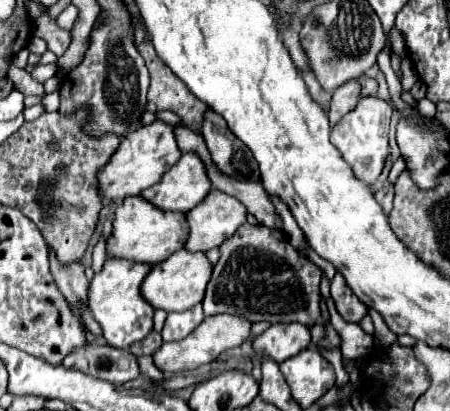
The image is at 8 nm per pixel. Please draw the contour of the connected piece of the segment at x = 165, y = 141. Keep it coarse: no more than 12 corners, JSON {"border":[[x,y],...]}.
{"border":[[162,120],[122,138],[98,174],[108,200],[138,196],[180,160]]}

